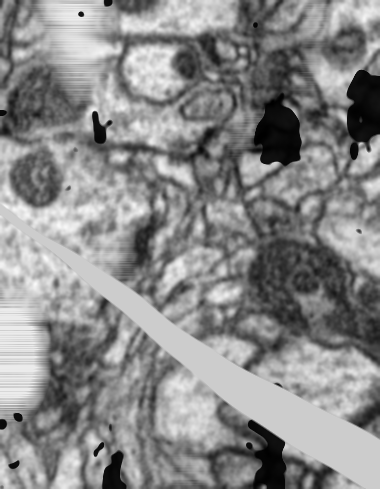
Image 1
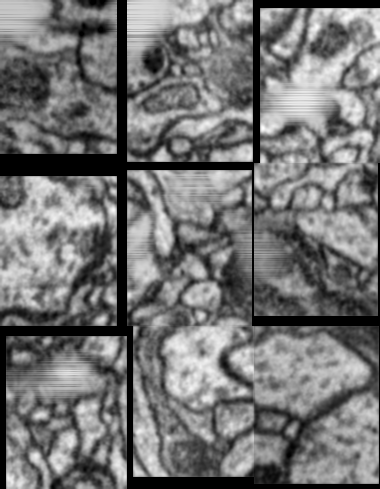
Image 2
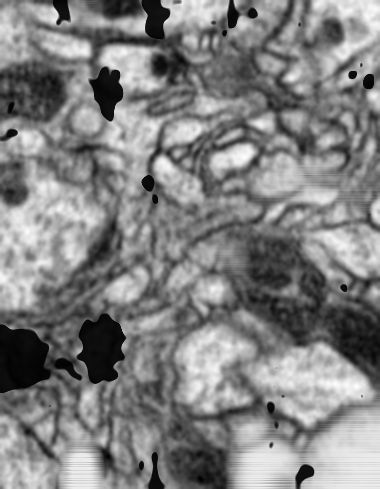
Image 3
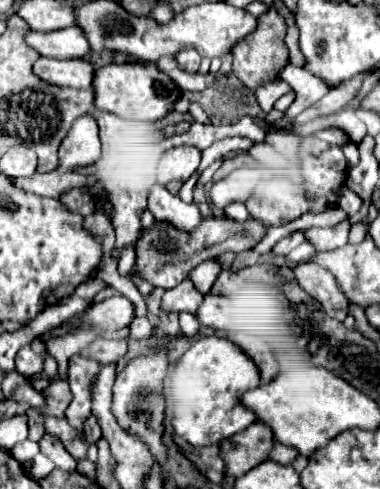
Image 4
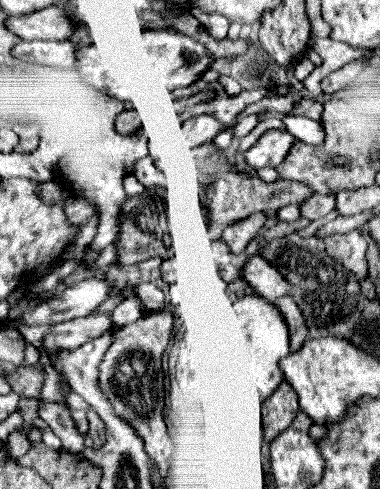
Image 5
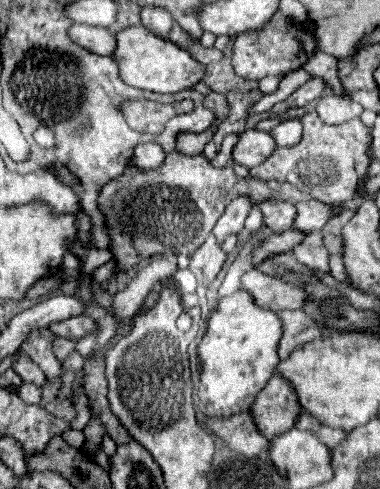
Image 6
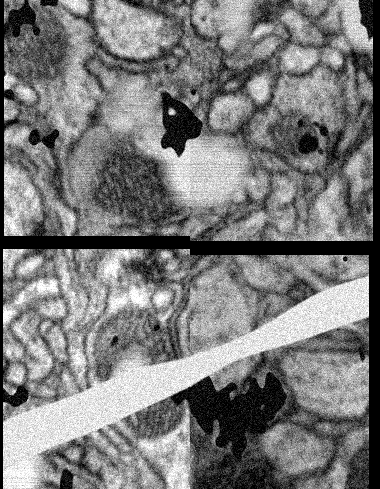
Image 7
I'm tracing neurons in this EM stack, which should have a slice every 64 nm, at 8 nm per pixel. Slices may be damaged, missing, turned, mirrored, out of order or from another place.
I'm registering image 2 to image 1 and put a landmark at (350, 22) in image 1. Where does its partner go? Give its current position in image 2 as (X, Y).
(331, 23)

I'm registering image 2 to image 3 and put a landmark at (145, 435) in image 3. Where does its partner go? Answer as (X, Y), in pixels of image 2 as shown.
(150, 430)

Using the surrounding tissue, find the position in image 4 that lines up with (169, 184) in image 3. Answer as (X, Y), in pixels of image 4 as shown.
(168, 217)

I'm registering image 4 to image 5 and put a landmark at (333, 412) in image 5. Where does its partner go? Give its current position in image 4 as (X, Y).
(322, 442)

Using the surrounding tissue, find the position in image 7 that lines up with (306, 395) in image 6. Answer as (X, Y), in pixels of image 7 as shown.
(291, 392)

